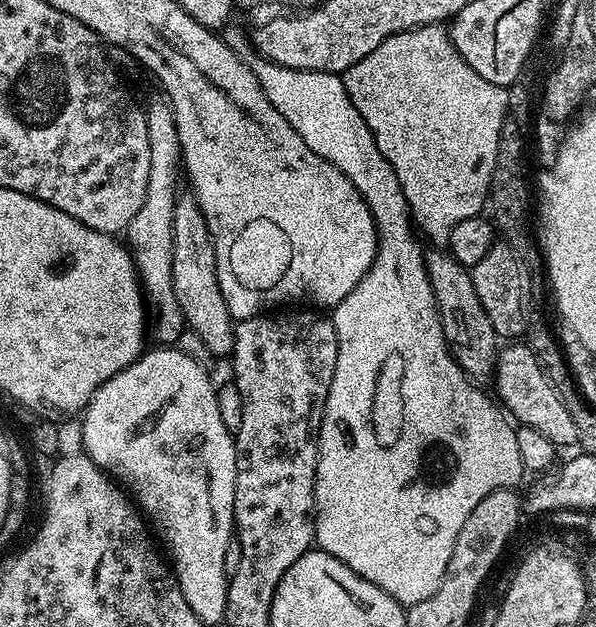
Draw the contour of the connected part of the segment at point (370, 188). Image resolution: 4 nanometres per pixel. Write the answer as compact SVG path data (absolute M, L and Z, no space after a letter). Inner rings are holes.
M226 26L221 29L222 41L250 67L252 74L256 74L256 82L260 82L264 94L268 94L268 102L272 102L272 106L276 106L276 110L280 110L284 122L288 122L288 126L292 126L292 130L296 130L296 134L300 134L300 138L304 138L304 146L308 146L308 150L312 150L312 154L320 154L320 158L332 162L332 166L336 166L336 170L340 170L340 174L344 174L348 178L348 182L352 182L352 186L356 186L356 190L364 198L364 202L372 214L374 225L378 231L378 249L372 266L366 271L364 278L356 286L356 290L352 290L352 294L348 294L348 298L344 298L344 302L340 302L332 309L334 329L338 335L338 353L336 354L336 374L332 378L332 386L328 390L328 398L322 411L322 425L318 435L318 469L314 479L314 534L317 547L321 551L332 554L340 562L344 562L344 566L348 566L353 572L360 574L360 578L380 586L380 590L384 590L384 594L391 596L397 604L409 606L416 602L424 602L424 598L432 598L432 594L436 594L436 590L448 570L448 558L452 558L452 546L456 546L456 534L460 534L460 529L464 526L468 514L472 514L472 510L476 510L476 505L483 498L488 498L488 494L501 488L514 488L521 482L522 476L524 477L520 445L516 442L515 425L508 419L507 413L493 399L490 401L478 389L481 387L463 372L462 367L453 358L450 345L440 335L438 307L434 301L426 269L426 252L418 245L418 240L414 237L416 228L412 223L410 207L404 198L404 190L400 190L400 178L396 178L396 170L392 170L388 158L384 158L384 154L380 154L380 146L376 146L376 142L372 138L372 130L368 130L368 122L364 122L364 118L360 118L360 110L356 110L356 106L352 106L352 98L348 98L348 90L344 86L341 75L333 72L317 72L316 70L292 70L288 66L274 64L252 50L251 45L247 43L247 33L245 36L240 29L230 27Z

